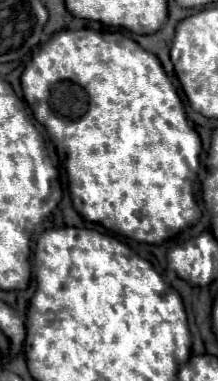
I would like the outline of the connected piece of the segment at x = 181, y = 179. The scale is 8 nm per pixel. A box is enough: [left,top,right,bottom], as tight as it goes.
[22,28,202,244]

